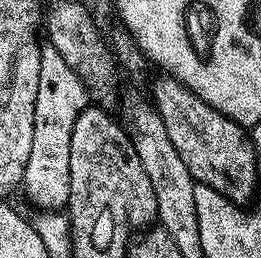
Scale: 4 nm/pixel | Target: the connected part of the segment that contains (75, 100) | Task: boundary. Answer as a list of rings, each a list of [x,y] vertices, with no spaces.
[[[44,47],[41,51],[41,82],[37,86],[37,106],[35,107],[35,117],[33,118],[33,150],[29,150],[29,166],[25,166],[25,174],[23,175],[23,183],[21,185],[22,191],[27,191],[27,196],[36,205],[39,210],[63,210],[66,209],[69,202],[69,146],[73,138],[73,126],[77,122],[77,118],[85,109],[89,107],[89,93],[86,85],[83,83],[81,77],[75,72],[71,66],[61,58],[61,54],[53,47]]]

